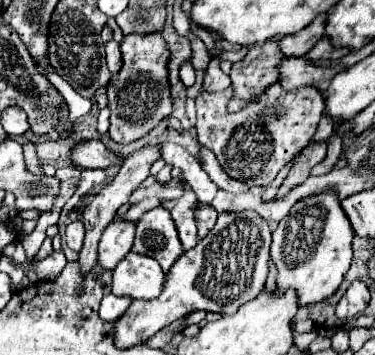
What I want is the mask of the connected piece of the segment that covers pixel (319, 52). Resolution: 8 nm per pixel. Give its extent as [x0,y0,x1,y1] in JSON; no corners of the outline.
[305,38,349,62]

